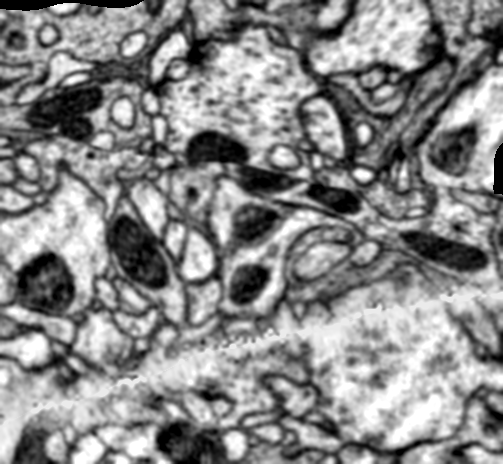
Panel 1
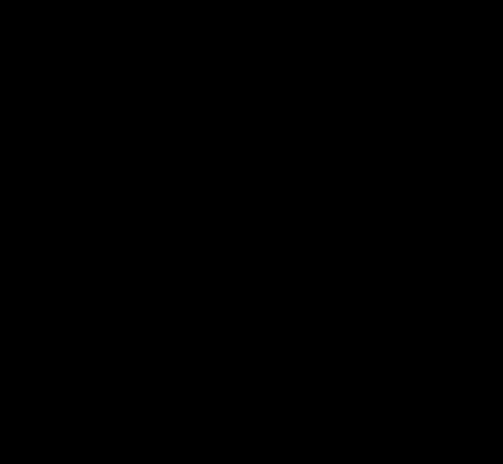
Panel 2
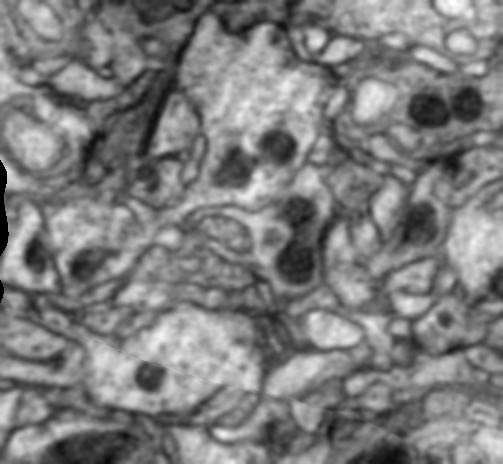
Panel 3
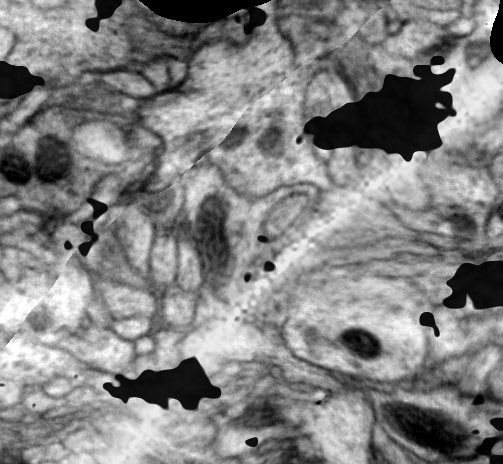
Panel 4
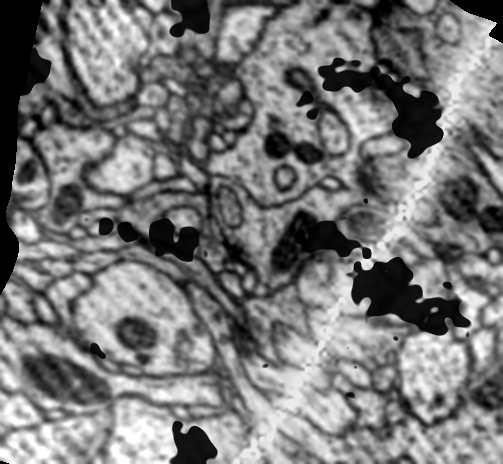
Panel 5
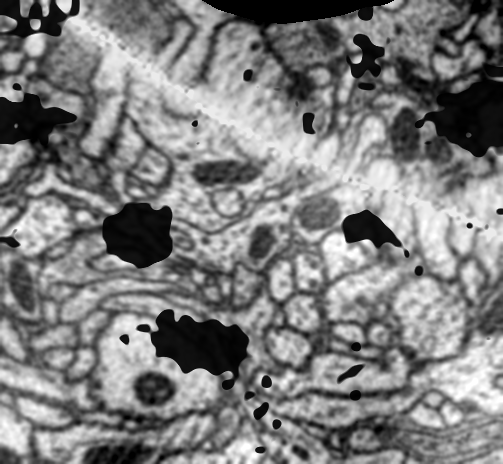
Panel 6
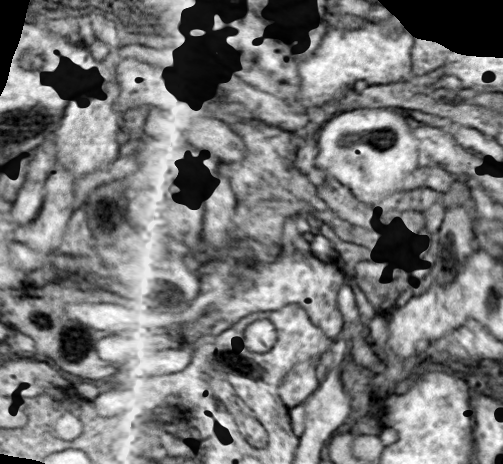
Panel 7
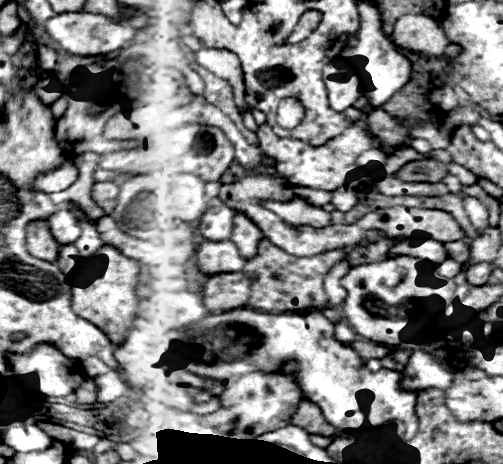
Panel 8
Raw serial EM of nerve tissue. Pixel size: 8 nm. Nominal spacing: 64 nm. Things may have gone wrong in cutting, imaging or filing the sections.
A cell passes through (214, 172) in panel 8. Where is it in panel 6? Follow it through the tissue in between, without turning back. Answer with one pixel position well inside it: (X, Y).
(315, 217)

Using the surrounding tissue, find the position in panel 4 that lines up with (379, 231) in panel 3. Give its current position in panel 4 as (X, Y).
(149, 248)

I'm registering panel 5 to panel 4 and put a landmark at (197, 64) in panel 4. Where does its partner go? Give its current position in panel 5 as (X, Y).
(368, 55)

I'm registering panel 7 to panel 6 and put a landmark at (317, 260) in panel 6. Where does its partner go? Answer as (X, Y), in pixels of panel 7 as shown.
(169, 238)

